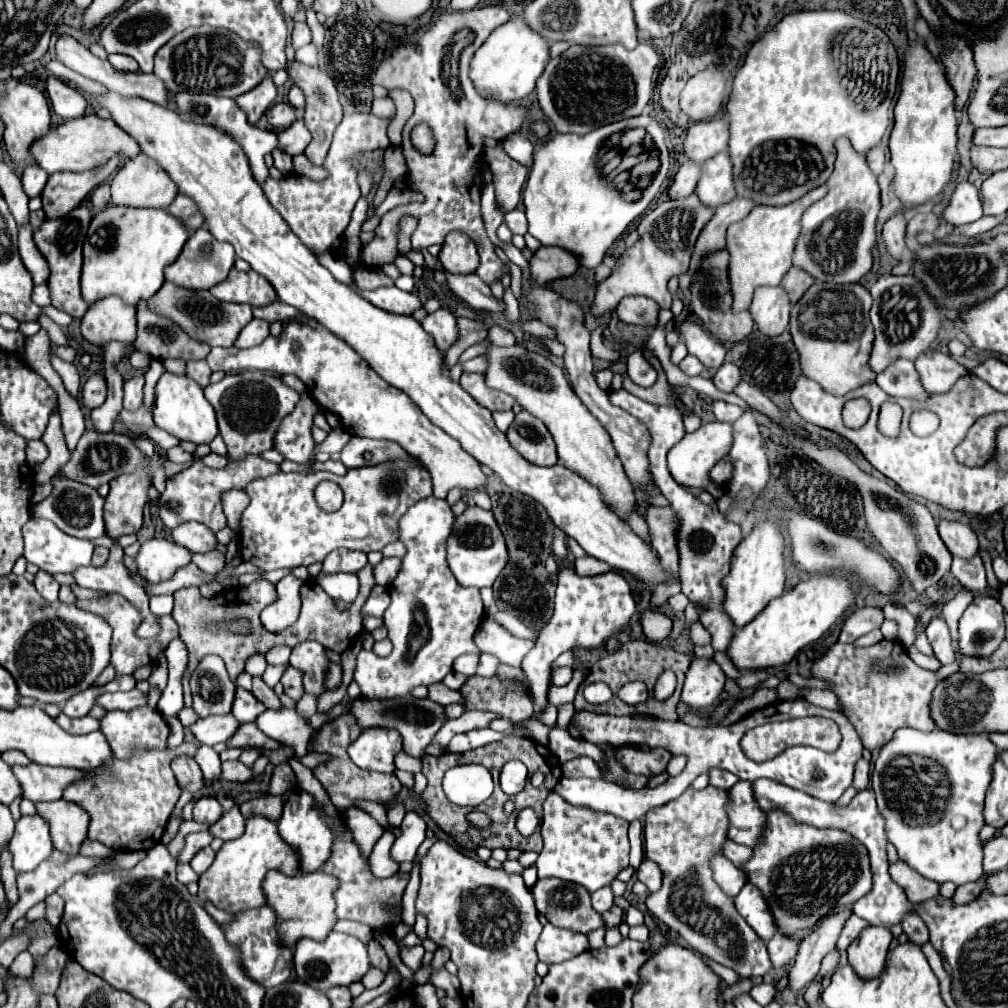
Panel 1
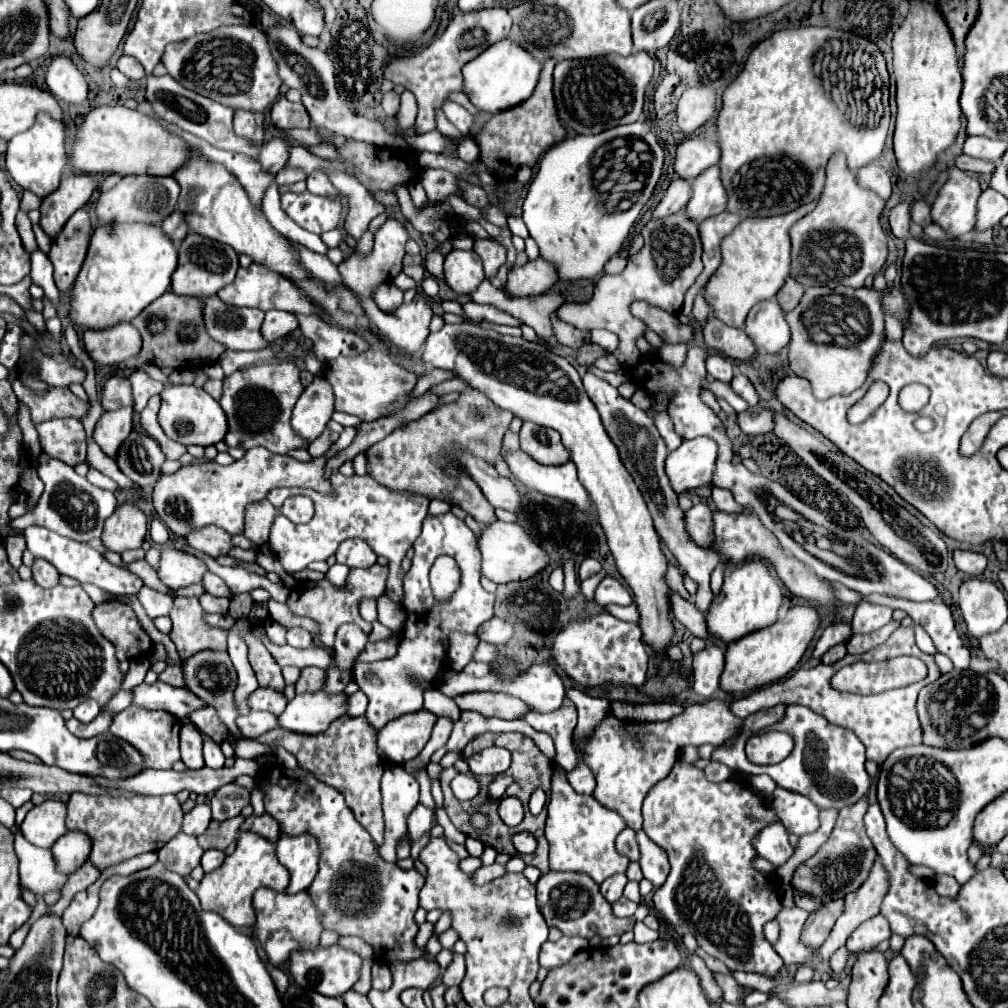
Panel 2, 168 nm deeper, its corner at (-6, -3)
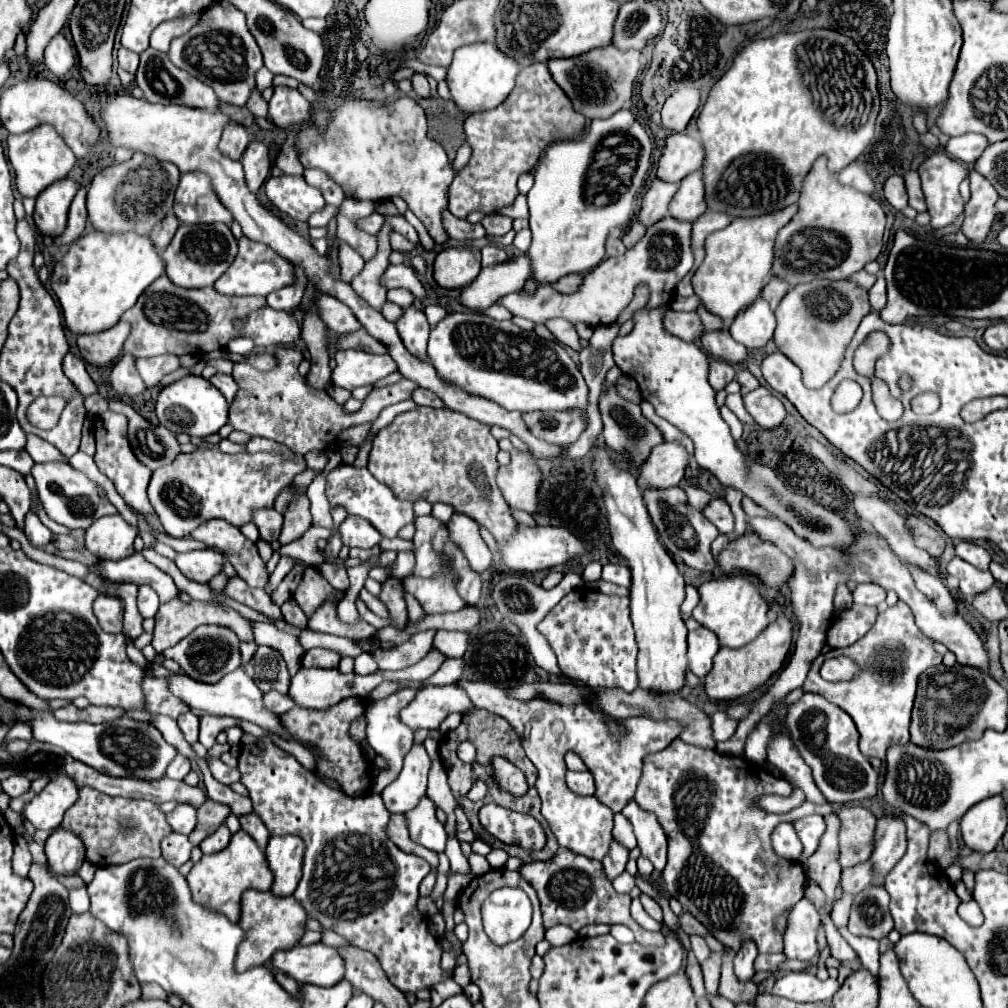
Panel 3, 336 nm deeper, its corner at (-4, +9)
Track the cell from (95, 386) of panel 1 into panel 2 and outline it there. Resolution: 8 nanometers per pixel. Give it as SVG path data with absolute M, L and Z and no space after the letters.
M112 376L104 390L102 390L102 406L104 410L118 410L124 406L134 406L134 398L132 398L132 388L130 388L130 380L126 376Z

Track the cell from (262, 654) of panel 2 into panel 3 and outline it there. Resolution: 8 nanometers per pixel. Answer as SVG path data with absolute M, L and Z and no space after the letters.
M178 598L166 602L160 606L158 614L156 614L156 628L154 628L154 636L152 636L152 646L154 650L160 654L164 652L166 648L178 644L178 640L186 638L190 630L202 626L202 624L218 624L218 626L224 626L224 628L230 628L234 630L234 634L244 640L244 642L250 642L254 640L254 632L252 632L252 624L250 620L242 618L236 610L228 608L228 606L222 606L222 604L212 604L212 602L190 602L190 604L184 604L180 602Z

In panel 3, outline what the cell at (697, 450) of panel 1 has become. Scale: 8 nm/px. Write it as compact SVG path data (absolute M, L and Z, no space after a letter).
M662 442L658 444L646 464L642 466L640 488L670 488L678 486L684 478L692 454L680 442Z

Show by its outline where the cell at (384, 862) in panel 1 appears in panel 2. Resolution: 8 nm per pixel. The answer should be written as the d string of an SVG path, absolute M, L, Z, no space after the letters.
M386 764L382 776L382 810L386 820L386 842L378 848L380 856L396 862L396 844L408 832L406 816L418 804L418 782L402 764Z

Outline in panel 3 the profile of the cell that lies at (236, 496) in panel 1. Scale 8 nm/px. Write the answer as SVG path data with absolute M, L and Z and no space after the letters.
M260 508L254 512L252 522L260 530L260 538L266 542L272 542L278 538L280 528L282 528L282 514L278 514L274 508Z

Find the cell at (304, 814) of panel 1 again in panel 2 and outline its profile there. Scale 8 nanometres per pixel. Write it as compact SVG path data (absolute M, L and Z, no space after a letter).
M280 836L276 842L276 858L290 872L290 884L286 888L288 894L296 894L306 890L316 872L320 860L320 848L314 836Z

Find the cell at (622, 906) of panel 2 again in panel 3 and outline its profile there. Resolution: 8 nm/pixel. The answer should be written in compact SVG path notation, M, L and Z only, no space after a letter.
M622 872L622 874L612 882L612 886L614 886L614 890L616 890L618 894L630 894L630 890L636 886L636 882L634 882L634 876L630 876L628 872Z

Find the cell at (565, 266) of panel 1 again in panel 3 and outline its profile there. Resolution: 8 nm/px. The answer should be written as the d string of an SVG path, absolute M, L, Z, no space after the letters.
M526 254L514 256L506 262L482 268L478 278L462 290L460 302L470 310L488 308L502 296L522 290L526 280L530 278L532 278L530 258Z

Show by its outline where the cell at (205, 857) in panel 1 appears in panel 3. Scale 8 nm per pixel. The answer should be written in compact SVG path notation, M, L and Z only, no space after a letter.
M220 826L212 836L208 836L206 840L200 842L200 850L202 850L202 854L214 854L214 852L220 852L220 850L224 850L224 848L228 846L230 838L232 838L230 830L228 830L226 826Z

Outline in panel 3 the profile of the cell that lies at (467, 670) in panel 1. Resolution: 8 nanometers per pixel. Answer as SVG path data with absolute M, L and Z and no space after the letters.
M440 554L442 572L430 578L406 578L404 588L420 602L426 614L434 612L458 612L466 604L456 590L458 574L452 570L452 558Z

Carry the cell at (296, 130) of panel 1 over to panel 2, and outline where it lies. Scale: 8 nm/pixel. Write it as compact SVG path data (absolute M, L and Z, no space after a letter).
M274 138L268 144L264 144L260 150L260 158L258 158L262 170L276 176L278 170L288 160L288 148L290 148L290 142L286 142L284 138Z

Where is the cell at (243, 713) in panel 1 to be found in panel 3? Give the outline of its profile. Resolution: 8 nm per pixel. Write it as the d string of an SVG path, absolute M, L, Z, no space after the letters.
M258 646L256 654L250 662L250 670L252 670L252 678L256 680L256 684L262 692L276 690L276 692L288 694L290 676L288 676L282 656L276 650L272 650L268 646Z

